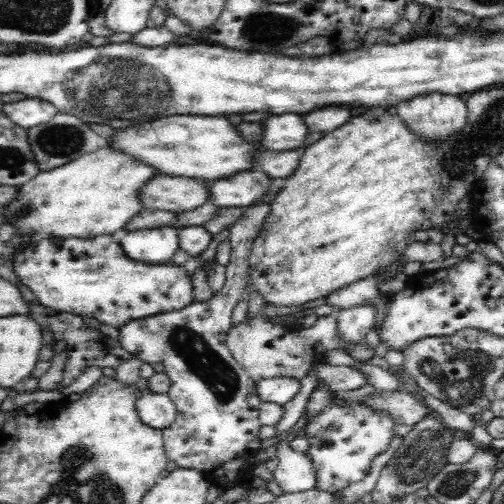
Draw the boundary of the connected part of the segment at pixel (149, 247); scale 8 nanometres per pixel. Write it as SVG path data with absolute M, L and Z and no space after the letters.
M174 226L130 230L117 237L124 253L136 262L170 262L179 249L178 228Z

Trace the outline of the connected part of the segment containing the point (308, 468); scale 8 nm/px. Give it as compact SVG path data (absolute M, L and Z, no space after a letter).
M286 438L279 440L277 448L276 457L280 461L273 475L280 490L292 494L317 488L318 478L315 477L315 467L309 454L292 450Z

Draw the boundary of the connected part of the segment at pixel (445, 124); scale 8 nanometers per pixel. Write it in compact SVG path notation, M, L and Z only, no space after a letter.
M417 95L405 99L397 106L399 117L421 138L434 138L444 142L452 134L460 134L467 120L466 99L460 95Z

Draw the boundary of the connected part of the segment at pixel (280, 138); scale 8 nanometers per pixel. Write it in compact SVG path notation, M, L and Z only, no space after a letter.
M302 114L270 115L261 120L263 128L261 142L269 151L302 150L302 144L309 132Z

